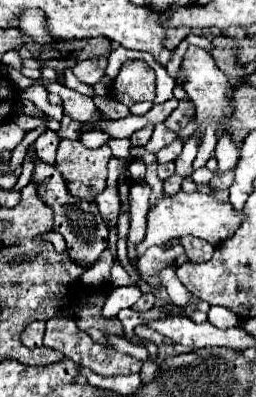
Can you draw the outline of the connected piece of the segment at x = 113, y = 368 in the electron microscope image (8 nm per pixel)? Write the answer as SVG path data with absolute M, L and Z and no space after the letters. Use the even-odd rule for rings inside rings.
M55 317L51 321L47 321L47 329L45 329L45 339L43 345L61 351L65 357L69 357L71 361L75 361L77 365L89 367L91 371L111 377L111 375L131 375L139 373L143 361L127 355L127 353L119 353L111 347L103 347L99 343L95 343L87 333L77 331L71 337L61 337L59 327L65 327L61 323L53 323ZM57 327L57 333L55 333Z

